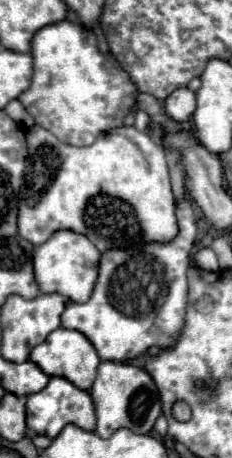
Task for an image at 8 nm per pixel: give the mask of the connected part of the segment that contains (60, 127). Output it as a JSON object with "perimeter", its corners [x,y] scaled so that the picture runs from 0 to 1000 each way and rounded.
{"perimeter":[[[246,48],[142,79],[142,175],[82,223],[151,258],[151,271],[306,319],[384,319],[427,293],[513,279],[599,205],[556,166],[478,118],[435,118],[401,66],[323,48]]]}

